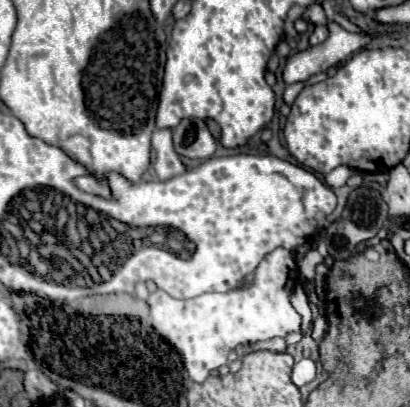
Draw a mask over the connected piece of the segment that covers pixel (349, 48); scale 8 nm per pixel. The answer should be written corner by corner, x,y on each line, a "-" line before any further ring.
328,22
328,38
318,44
310,46
306,52
298,52
288,58
288,64
284,68
284,80
286,84
294,84
300,80
306,80
308,76
316,72
326,72
330,66
338,66
344,60
348,60
354,52
364,48
374,36
370,32
348,32
336,22

